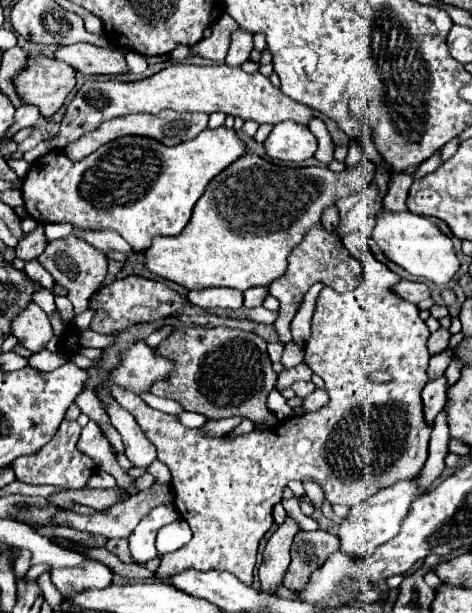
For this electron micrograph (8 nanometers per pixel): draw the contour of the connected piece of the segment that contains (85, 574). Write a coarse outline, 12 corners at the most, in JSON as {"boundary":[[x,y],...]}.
{"boundary":[[86,557],[80,567],[54,569],[52,583],[62,591],[106,587],[112,569]]}

